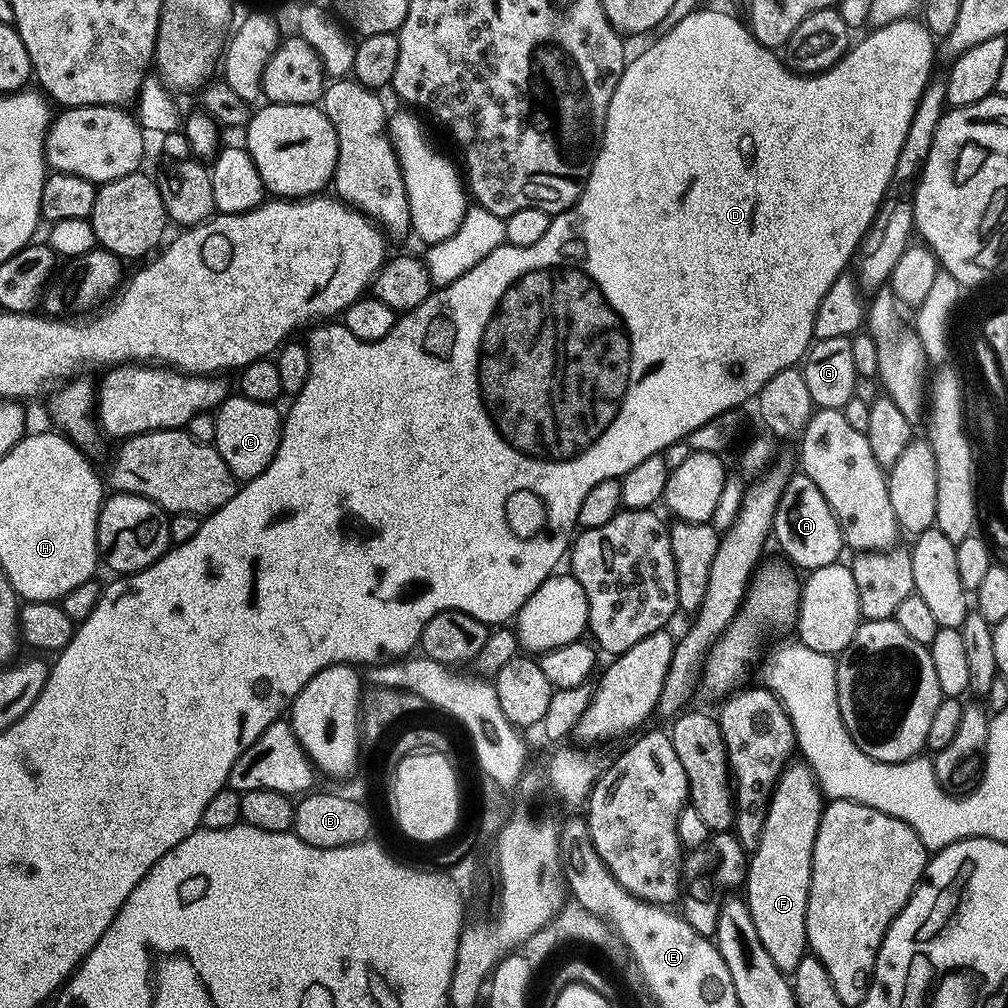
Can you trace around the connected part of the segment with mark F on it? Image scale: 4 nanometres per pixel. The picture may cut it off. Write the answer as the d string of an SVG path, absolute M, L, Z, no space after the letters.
M801 766L800 769L789 767L787 771L781 775L776 781L776 787L770 793L768 801L768 812L764 815L764 829L760 835L758 846L751 853L750 859L746 864L746 887L748 886L748 896L746 895L746 903L750 910L750 918L754 922L754 930L758 930L758 938L762 942L762 947L766 950L766 954L770 954L771 961L774 966L778 966L778 970L785 974L792 973L798 966L798 962L802 962L802 958L809 951L808 935L806 934L806 906L808 905L808 891L810 890L810 874L812 873L812 851L814 850L814 842L818 834L818 826L820 825L820 814L822 811L822 793L809 769Z

